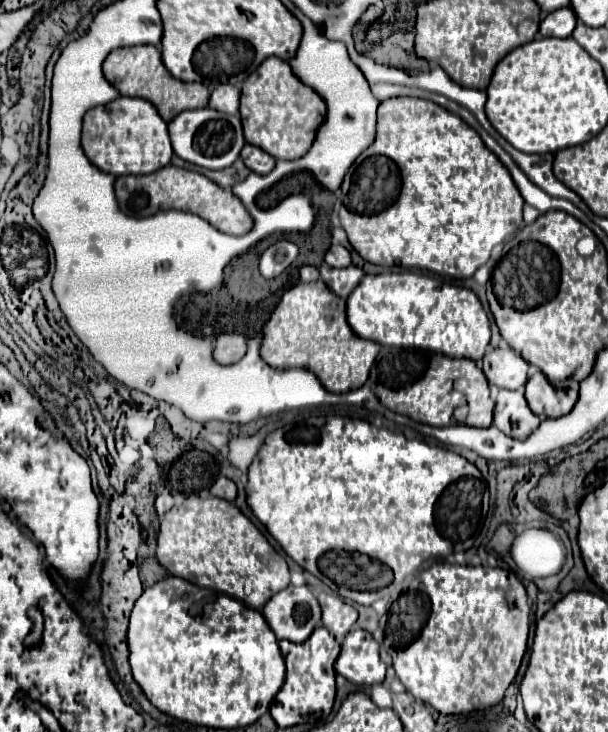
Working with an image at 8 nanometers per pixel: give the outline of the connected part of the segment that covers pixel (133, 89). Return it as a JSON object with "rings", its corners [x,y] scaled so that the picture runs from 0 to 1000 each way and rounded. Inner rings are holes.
{"rings":[[[217,63],[217,66],[194,66],[181,71],[171,85],[171,104],[174,109],[181,109],[188,120],[194,120],[201,131],[224,131],[250,139],[273,167],[280,167],[289,156],[303,150],[339,148],[345,134],[345,123],[336,115],[299,112],[283,101],[276,101],[263,79],[263,68],[257,63]]]}

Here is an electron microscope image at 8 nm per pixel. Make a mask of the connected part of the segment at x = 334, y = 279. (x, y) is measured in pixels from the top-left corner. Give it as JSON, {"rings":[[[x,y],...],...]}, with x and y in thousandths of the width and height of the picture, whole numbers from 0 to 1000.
{"rings":[[[526,363],[526,377],[539,388],[539,393],[556,402],[559,407],[572,407],[579,396],[592,388],[599,369],[589,363],[572,363],[572,366],[543,366],[543,363]]]}

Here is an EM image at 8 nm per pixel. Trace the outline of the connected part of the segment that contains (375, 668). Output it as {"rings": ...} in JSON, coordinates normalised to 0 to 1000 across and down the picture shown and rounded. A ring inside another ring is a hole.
{"rings":[[[579,861],[549,907],[553,918],[579,934],[622,934],[632,929],[635,907],[622,896],[622,880],[602,861]]]}

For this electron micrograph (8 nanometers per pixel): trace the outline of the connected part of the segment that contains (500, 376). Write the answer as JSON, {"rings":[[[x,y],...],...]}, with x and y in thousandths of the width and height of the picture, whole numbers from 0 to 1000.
{"rings":[[[813,475],[796,486],[796,511],[806,525],[832,533],[852,533],[868,519],[872,497],[842,475]]]}

